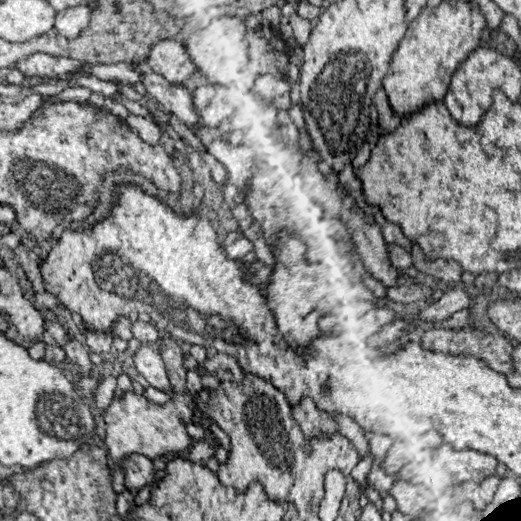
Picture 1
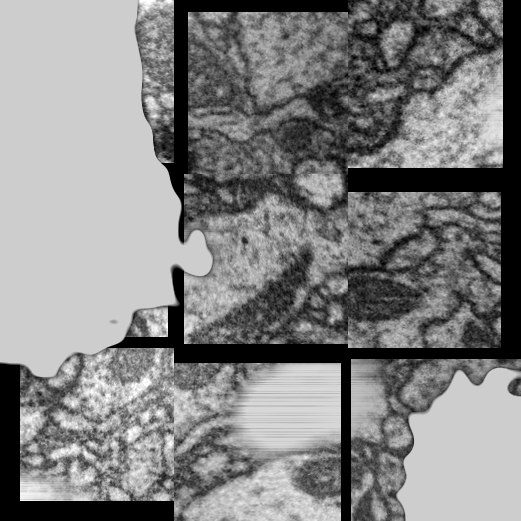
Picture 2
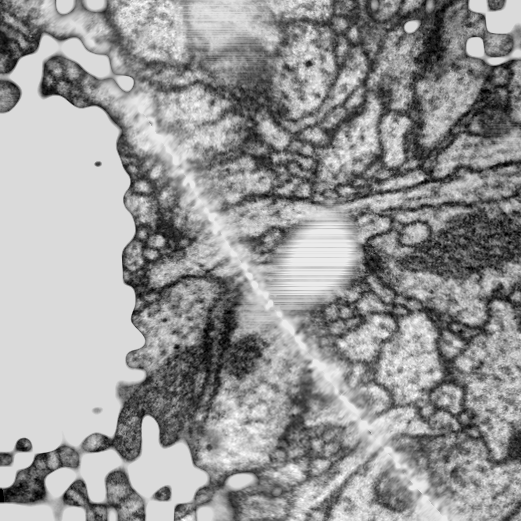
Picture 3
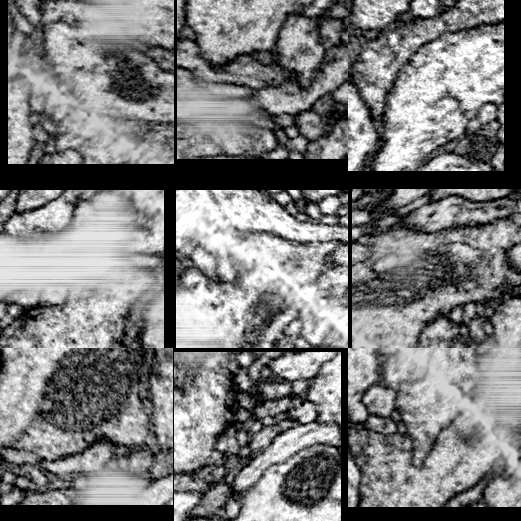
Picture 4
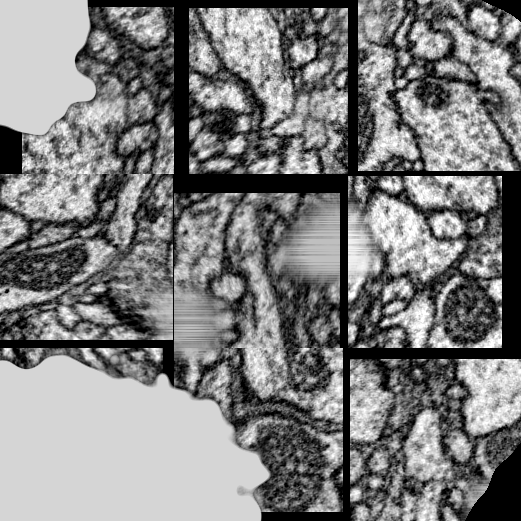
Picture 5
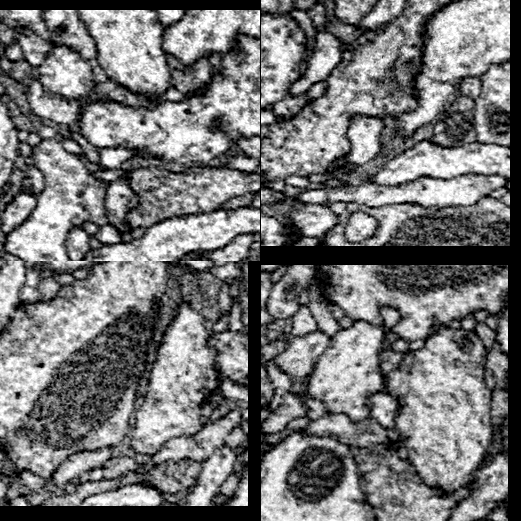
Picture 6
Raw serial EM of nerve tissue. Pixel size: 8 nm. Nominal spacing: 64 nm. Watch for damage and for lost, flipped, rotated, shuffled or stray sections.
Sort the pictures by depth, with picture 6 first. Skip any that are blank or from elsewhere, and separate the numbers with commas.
6, 3, 4, 5, 1, 2

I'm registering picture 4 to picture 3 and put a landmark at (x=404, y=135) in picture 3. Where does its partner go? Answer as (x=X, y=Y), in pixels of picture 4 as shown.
(x=372, y=154)

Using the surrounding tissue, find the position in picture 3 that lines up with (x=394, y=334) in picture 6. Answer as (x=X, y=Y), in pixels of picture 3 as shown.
(x=459, y=320)

